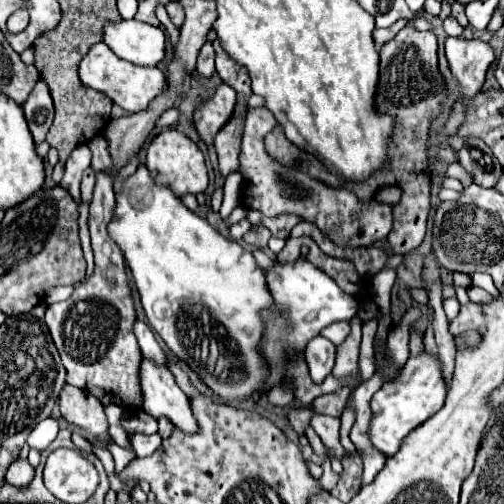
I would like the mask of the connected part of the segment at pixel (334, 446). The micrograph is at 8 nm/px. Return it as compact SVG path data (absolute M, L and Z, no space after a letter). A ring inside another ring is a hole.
M315 415L311 421L311 427L317 431L321 441L335 453L337 459L347 457L347 451L343 449L339 441L339 419L335 417L325 417L325 415Z

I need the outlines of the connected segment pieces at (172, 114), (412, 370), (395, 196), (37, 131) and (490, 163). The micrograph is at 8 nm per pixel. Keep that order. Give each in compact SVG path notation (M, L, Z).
M173 107L173 109L167 109L165 113L161 113L161 117L157 119L157 123L155 123L155 127L159 127L159 129L167 129L167 127L171 127L171 125L175 125L177 123L177 119L179 119L179 111Z
M427 351L419 353L417 357L409 357L401 377L393 383L385 383L371 399L371 409L373 409L371 443L387 457L395 455L403 439L443 407L445 395L447 395L447 385L443 379L441 361L433 355L427 355Z
M381 187L375 193L375 199L379 203L387 203L387 205L397 205L399 203L399 187Z
M43 79L37 81L35 89L31 91L29 99L23 105L23 111L25 111L25 119L29 123L29 131L35 143L45 141L45 135L53 123L53 99Z
M465 137L463 147L457 151L457 159L481 187L495 187L503 173L503 167L493 157L491 149L479 137Z

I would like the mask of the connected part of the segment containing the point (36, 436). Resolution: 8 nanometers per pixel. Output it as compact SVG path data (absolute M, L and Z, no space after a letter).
M53 417L43 419L41 423L35 425L35 429L32 429L27 444L32 449L45 450L57 437L57 431L59 431L59 425Z

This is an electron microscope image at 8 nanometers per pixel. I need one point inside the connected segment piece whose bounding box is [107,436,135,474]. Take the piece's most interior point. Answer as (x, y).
(122, 457)

